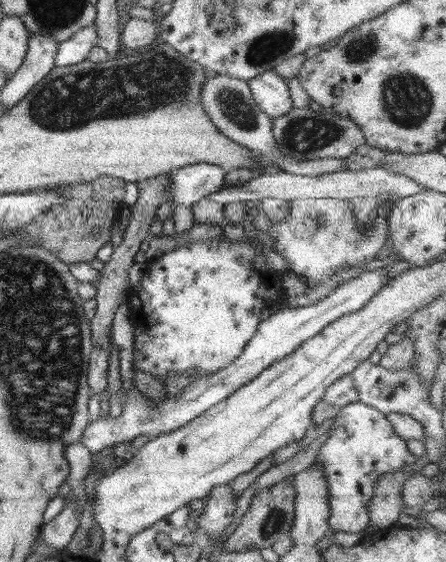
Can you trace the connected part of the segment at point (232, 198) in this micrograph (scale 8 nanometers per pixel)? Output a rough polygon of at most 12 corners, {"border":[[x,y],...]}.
{"border":[[380,165],[318,176],[263,173],[207,199],[403,198],[428,189]]}

